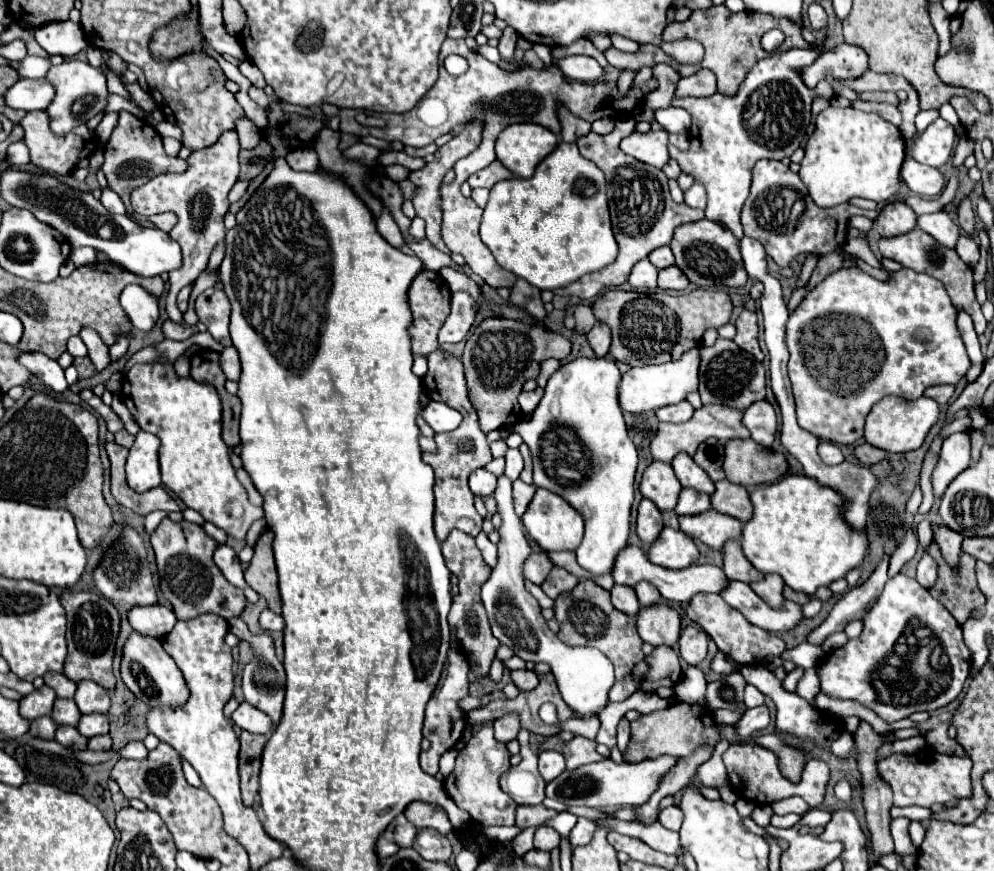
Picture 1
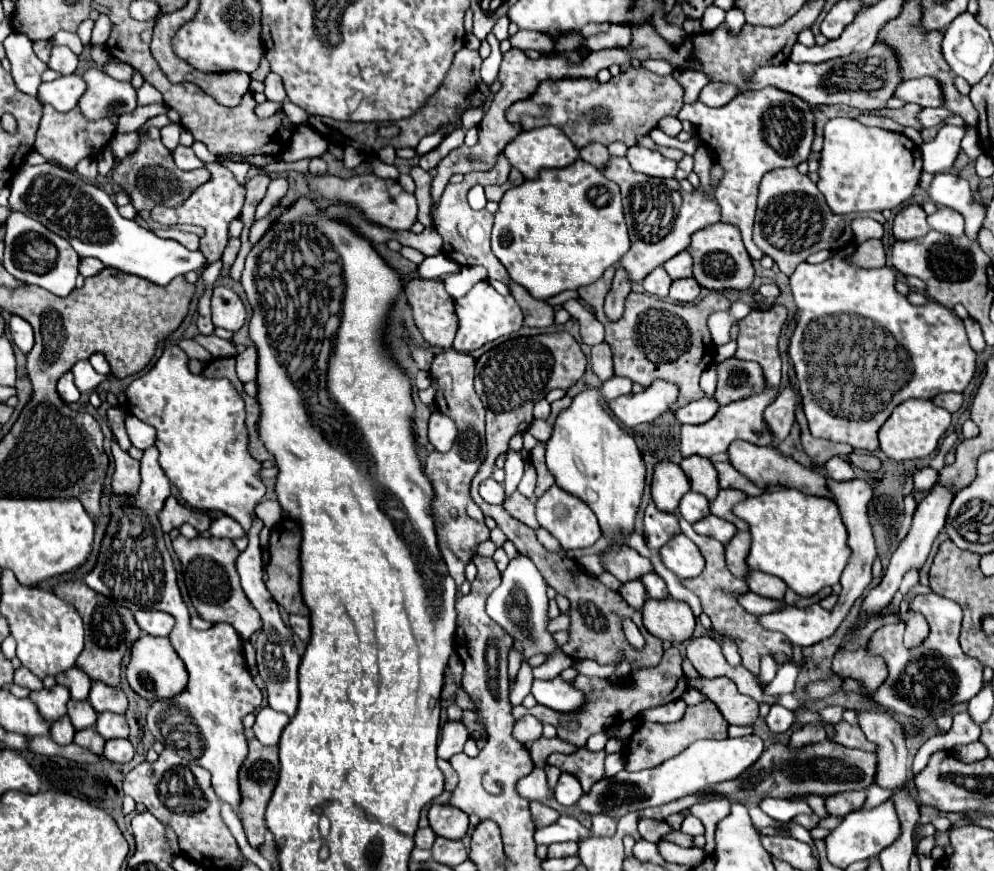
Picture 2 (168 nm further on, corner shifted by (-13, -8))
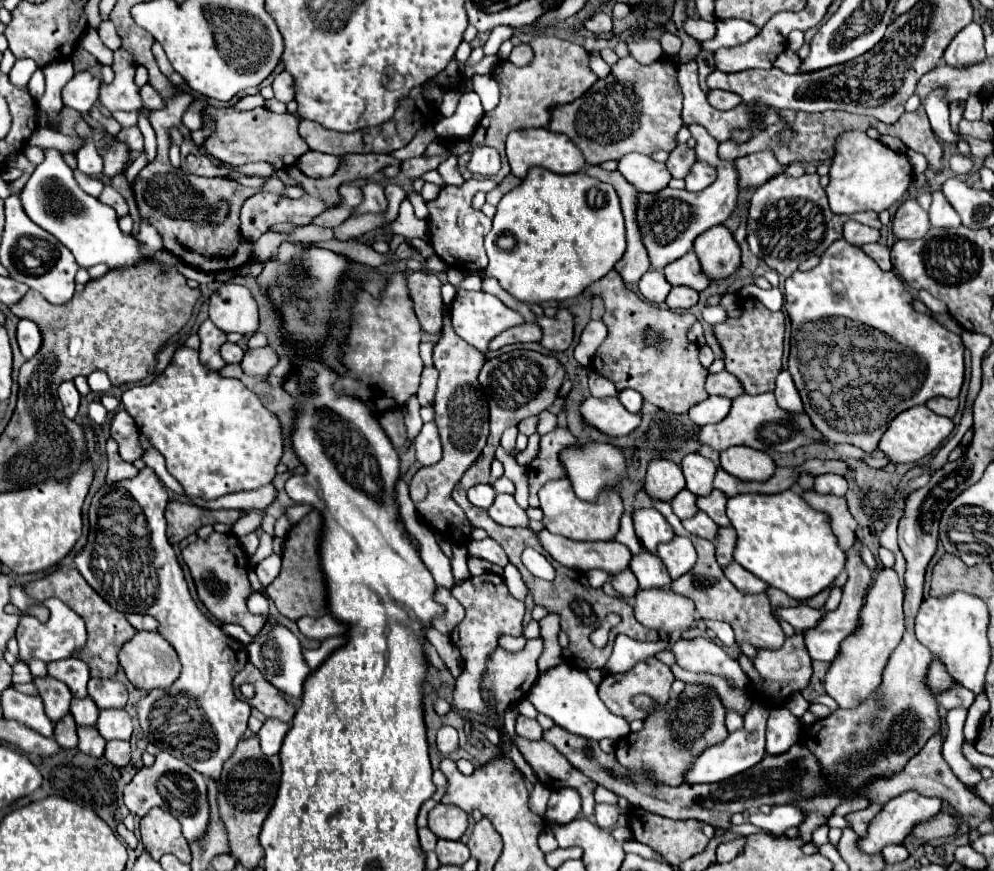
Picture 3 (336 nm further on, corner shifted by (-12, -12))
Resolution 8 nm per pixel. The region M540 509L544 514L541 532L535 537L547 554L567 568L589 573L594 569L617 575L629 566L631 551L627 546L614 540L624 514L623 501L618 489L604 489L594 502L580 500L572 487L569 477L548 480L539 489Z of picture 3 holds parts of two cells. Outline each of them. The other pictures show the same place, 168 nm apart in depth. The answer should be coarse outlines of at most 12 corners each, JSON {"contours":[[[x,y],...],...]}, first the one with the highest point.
{"contours":[[[569,477],[539,489],[544,528],[610,541],[624,514],[618,489],[580,500]],[[546,528],[534,534],[547,554],[584,573],[617,575],[631,551],[614,539],[569,540]]]}

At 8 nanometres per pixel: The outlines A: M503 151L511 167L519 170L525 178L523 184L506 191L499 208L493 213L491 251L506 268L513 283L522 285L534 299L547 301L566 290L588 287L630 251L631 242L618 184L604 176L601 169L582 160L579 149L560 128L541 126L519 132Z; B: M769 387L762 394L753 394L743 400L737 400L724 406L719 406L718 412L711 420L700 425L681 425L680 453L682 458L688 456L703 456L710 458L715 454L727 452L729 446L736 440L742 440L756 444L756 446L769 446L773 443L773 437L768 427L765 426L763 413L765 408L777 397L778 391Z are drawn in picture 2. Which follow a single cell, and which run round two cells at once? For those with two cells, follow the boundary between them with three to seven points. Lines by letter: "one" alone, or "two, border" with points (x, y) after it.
A: two, border (578, 157), (565, 167), (544, 168), (536, 178), (525, 179)
B: one

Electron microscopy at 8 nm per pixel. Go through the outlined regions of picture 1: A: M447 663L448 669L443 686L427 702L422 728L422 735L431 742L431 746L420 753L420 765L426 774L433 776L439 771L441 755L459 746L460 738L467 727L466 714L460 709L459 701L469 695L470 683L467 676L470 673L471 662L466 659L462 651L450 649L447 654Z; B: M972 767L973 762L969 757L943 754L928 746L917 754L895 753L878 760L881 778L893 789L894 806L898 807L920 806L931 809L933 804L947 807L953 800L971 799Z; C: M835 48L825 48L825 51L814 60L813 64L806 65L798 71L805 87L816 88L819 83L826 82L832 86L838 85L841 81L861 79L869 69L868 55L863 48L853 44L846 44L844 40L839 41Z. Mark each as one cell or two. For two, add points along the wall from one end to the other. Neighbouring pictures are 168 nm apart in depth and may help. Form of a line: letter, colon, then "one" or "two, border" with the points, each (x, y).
A: one
B: one
C: one

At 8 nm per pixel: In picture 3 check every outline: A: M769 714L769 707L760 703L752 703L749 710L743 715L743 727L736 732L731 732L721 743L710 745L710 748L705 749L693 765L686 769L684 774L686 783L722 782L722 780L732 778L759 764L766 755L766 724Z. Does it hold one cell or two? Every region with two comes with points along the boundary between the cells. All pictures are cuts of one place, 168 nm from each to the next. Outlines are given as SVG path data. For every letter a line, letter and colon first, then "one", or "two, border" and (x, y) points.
A: one

